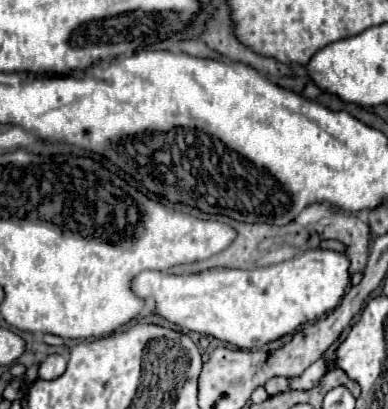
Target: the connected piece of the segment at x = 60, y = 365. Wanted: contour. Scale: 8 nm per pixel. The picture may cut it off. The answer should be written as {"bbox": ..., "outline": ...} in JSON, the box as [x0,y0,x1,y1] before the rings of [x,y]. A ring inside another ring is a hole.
{"bbox":[39,355,67,379],"outline":[[[49,355],[41,363],[41,367],[39,367],[39,377],[41,379],[55,379],[55,377],[59,377],[65,371],[65,367],[67,367],[65,357],[61,357],[61,355]]]}

